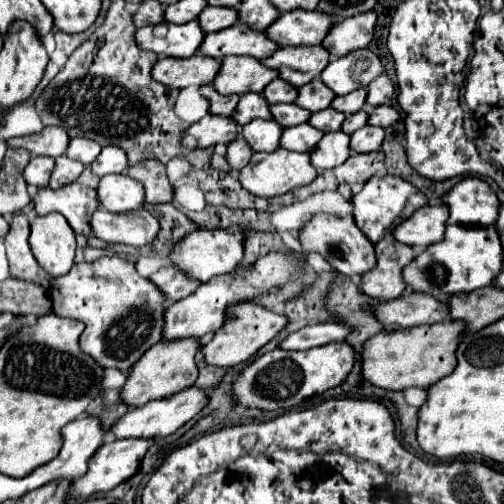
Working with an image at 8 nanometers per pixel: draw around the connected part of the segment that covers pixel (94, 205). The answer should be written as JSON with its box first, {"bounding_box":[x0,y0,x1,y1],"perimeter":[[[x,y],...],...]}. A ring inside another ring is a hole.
{"bounding_box":[35,183,99,235],"perimeter":[[[79,183],[65,185],[57,191],[45,187],[39,189],[35,197],[35,211],[39,215],[47,213],[61,213],[69,221],[75,233],[89,235],[91,233],[91,216],[99,209],[99,199],[95,189],[86,187],[86,193],[79,187]]]}

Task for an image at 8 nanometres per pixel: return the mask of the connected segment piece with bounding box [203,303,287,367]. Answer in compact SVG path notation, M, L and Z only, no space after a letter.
M245 303L245 305L237 305L237 317L233 317L233 321L229 321L229 325L223 325L211 343L207 343L203 347L203 355L205 361L209 365L217 365L217 367L235 367L239 363L249 361L263 345L267 345L271 339L275 339L279 335L279 331L287 325L287 317L285 315L277 315L261 305L255 303Z

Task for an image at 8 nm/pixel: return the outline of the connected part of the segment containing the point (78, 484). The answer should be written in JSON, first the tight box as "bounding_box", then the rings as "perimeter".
{"bounding_box":[71,439,155,497],"perimeter":[[[117,439],[113,443],[105,443],[97,453],[89,459],[89,471],[85,477],[77,479],[71,487],[71,497],[89,497],[93,493],[105,493],[117,487],[119,483],[127,481],[131,475],[137,473],[139,463],[143,455],[149,451],[149,447],[155,443],[155,439]]]}

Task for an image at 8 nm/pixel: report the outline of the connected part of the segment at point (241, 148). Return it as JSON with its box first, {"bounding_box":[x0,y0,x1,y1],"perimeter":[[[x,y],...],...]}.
{"bounding_box":[225,137,253,171],"perimeter":[[[237,137],[233,139],[229,145],[227,145],[227,151],[225,151],[225,159],[229,163],[231,169],[239,171],[243,169],[247,163],[249,163],[249,157],[253,155],[253,151],[249,149],[249,145],[245,145],[243,137]]]}

